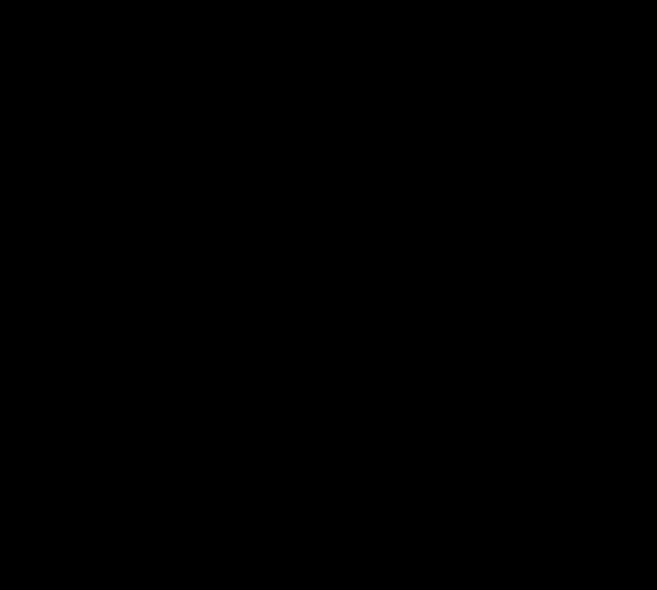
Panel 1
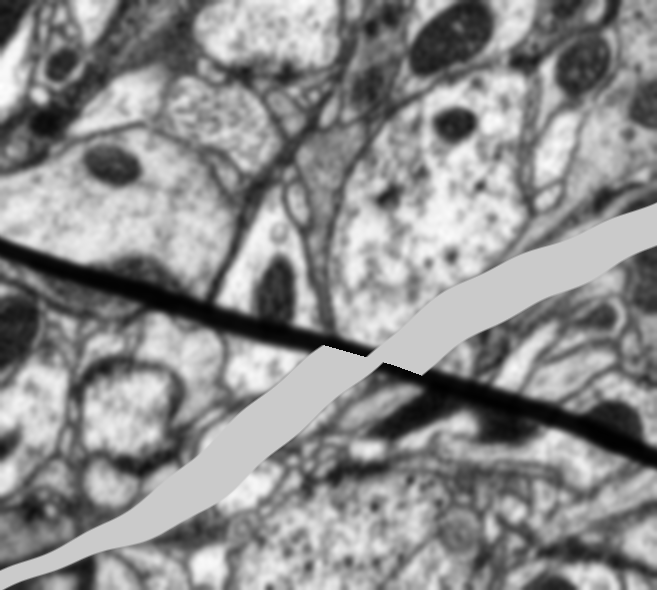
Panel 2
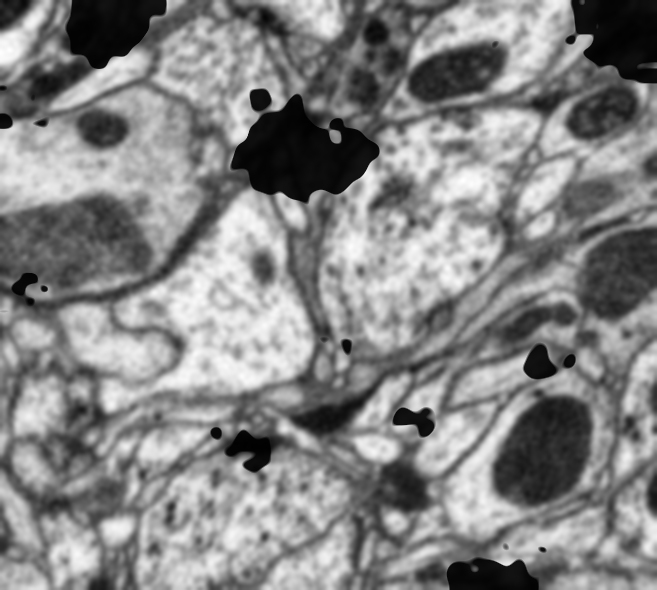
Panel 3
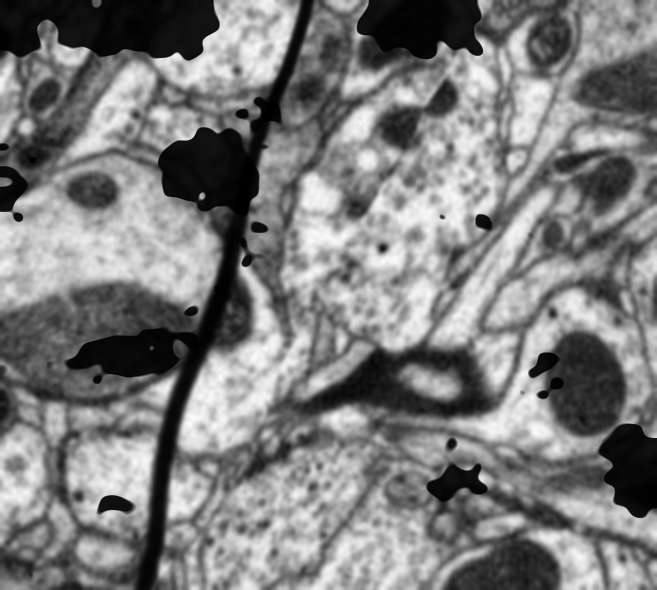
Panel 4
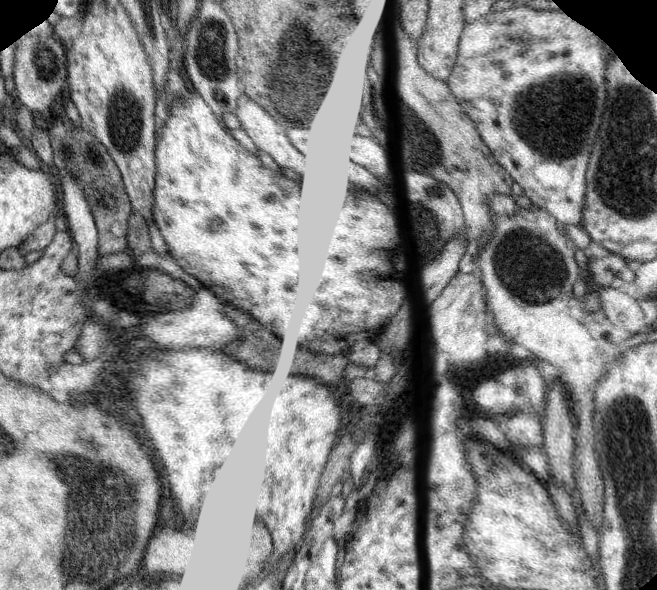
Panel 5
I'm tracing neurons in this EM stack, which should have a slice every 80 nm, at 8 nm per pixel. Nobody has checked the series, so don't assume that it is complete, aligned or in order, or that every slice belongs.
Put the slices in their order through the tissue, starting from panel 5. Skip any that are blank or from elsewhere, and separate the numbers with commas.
5, 3, 2, 4

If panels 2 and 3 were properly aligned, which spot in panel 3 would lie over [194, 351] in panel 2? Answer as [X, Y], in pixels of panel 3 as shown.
[139, 355]

